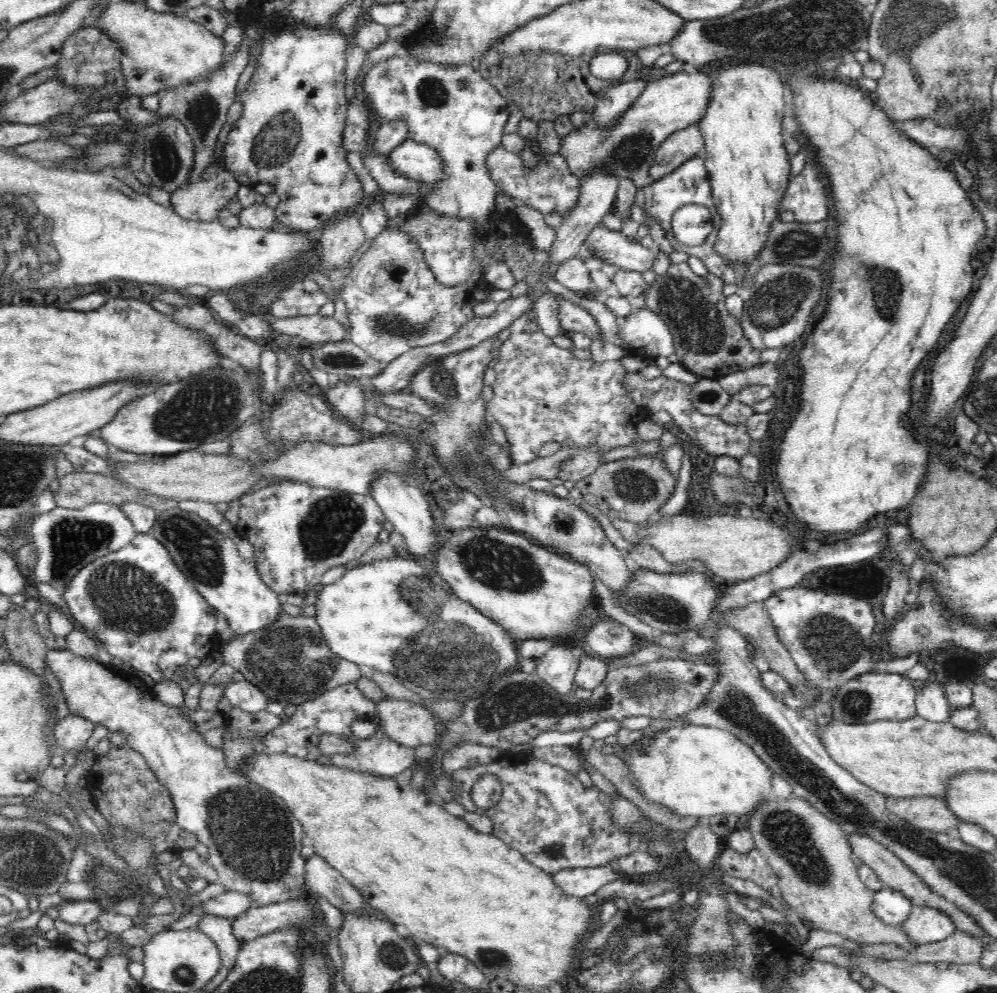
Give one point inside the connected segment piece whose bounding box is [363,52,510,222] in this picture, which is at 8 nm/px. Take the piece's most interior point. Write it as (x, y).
(454, 110)

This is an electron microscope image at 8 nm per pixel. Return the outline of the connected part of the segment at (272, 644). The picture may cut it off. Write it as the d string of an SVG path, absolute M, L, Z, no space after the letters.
M283 611L276 622L256 632L233 637L219 651L224 662L242 673L247 682L262 689L270 701L283 705L312 700L327 690L356 682L362 677L360 666L330 650L315 616L290 616Z

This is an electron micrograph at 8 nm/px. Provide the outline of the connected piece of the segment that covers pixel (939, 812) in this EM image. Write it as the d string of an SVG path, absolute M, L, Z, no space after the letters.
M937 796L887 797L887 807L912 827L932 832L951 833L959 821L947 802Z

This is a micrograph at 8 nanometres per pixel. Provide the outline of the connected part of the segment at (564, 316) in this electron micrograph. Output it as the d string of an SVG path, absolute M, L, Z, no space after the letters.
M560 297L558 314L561 329L565 334L570 335L574 332L583 332L592 340L601 339L602 335L594 317L585 308Z

